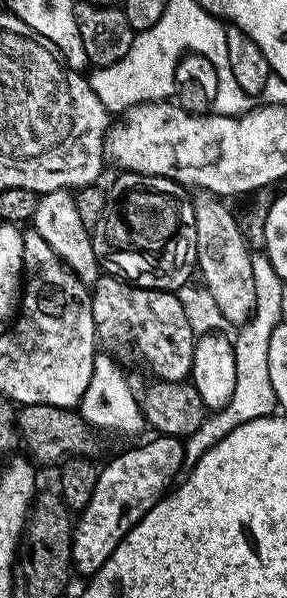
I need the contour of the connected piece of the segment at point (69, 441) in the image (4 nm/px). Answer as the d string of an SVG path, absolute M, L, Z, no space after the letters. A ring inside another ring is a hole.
M24 404L16 412L16 432L26 443L29 459L42 464L61 465L63 460L98 458L102 452L103 433L90 427L81 411L47 404Z

